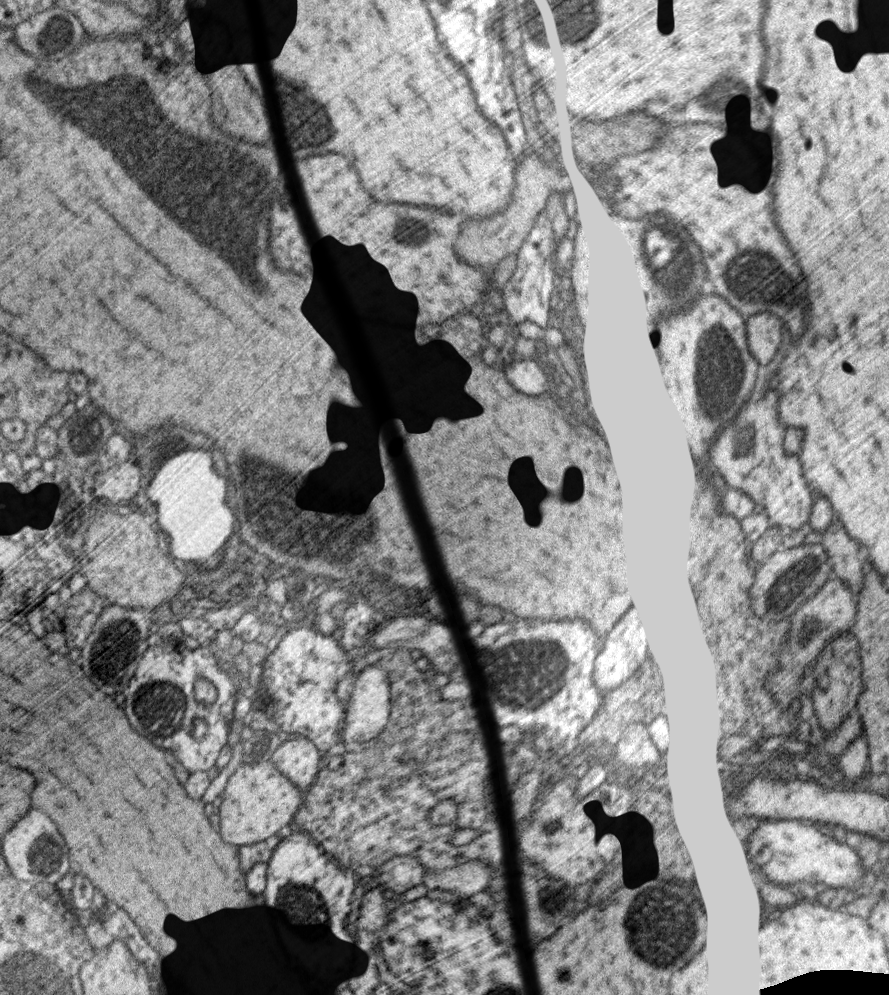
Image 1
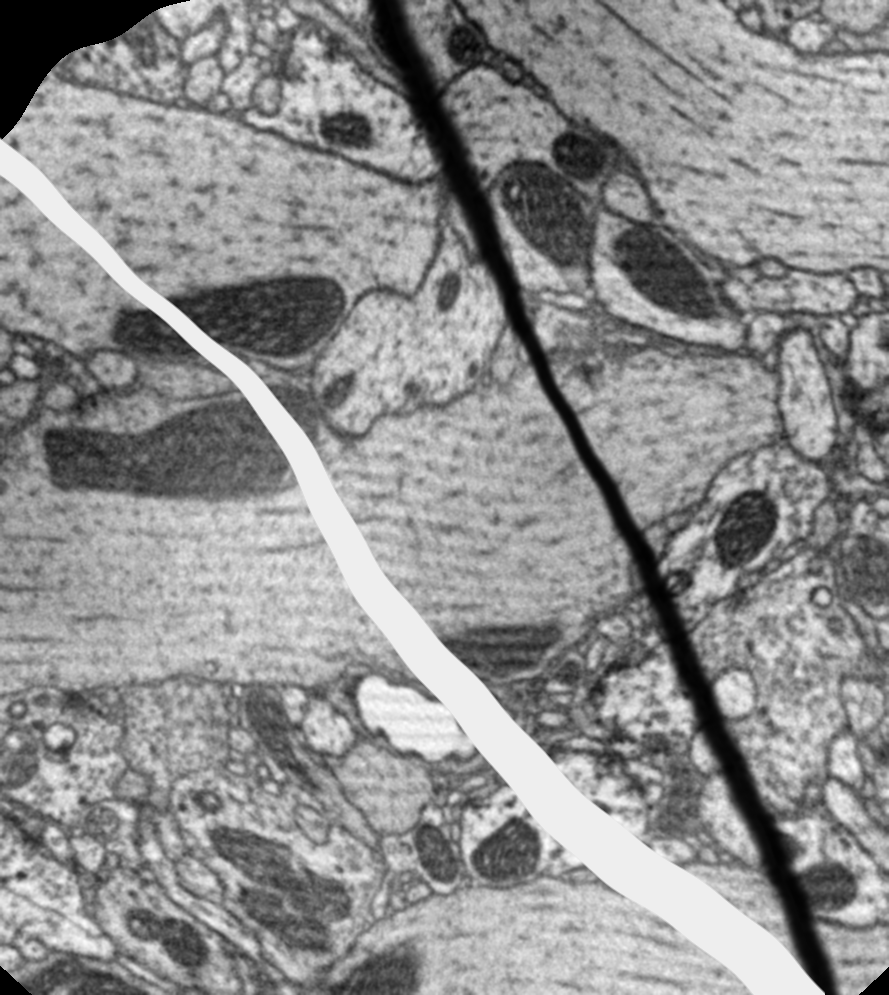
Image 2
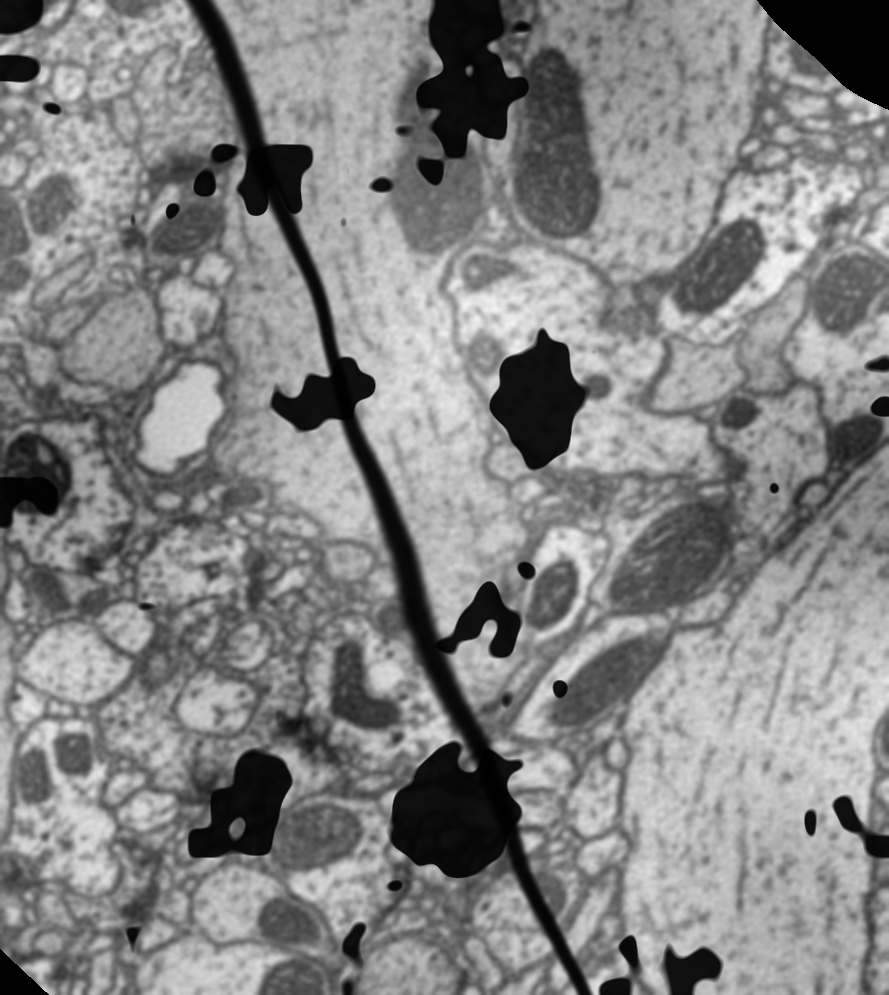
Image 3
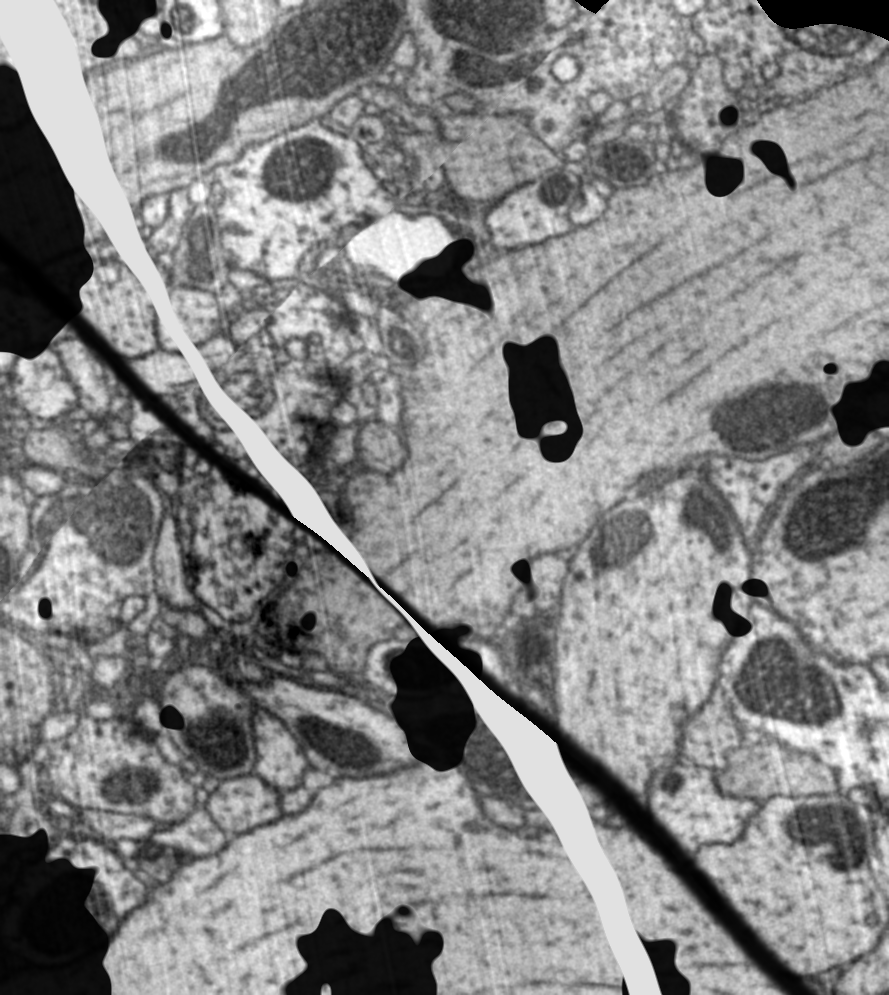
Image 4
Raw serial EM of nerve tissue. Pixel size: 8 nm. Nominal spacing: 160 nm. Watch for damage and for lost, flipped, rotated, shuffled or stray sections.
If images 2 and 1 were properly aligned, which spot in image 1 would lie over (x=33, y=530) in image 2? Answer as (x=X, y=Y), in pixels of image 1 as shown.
(x=26, y=118)

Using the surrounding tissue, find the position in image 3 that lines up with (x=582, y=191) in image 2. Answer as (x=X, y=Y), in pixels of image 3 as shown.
(x=706, y=579)

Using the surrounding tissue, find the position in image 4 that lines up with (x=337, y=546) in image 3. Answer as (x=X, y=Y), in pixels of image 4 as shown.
(x=376, y=428)

